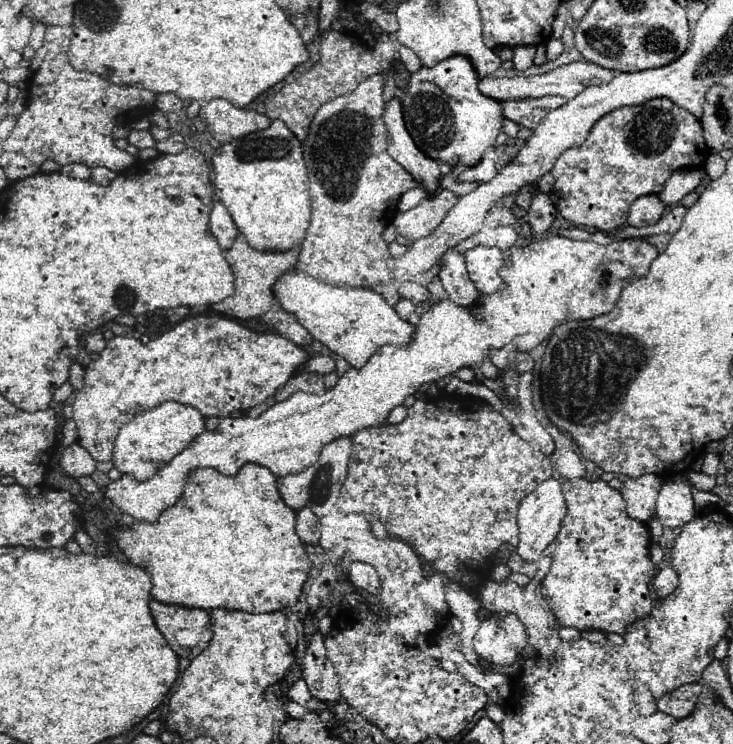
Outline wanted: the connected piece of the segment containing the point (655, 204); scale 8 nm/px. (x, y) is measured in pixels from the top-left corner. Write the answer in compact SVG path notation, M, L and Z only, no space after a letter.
M646 194L640 196L632 208L630 208L630 216L628 216L628 224L630 226L648 226L658 222L666 212L666 204L660 200L658 194Z

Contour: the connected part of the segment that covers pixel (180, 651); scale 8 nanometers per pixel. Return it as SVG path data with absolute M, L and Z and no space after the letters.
M150 600L150 610L152 610L152 616L154 616L158 630L164 634L164 638L168 640L172 650L178 656L192 660L200 652L200 646L196 646L196 648L180 646L174 640L174 632L180 628L192 628L198 632L208 632L210 630L210 614L206 610L200 610L200 608L172 606L172 604L164 604L158 600Z

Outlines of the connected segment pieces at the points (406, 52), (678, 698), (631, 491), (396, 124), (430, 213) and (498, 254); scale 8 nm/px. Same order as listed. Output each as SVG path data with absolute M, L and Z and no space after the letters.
M400 46L400 60L406 64L406 68L408 68L408 72L418 72L420 68L422 68L422 62L420 62L420 58L410 50L410 48L404 48L404 46Z
M682 684L680 688L660 696L658 700L658 710L664 714L670 714L672 718L684 718L690 712L694 712L698 704L698 696L702 692L700 684Z
M644 474L638 478L628 478L620 492L628 504L628 514L640 522L650 522L656 516L654 504L658 498L660 488L664 486L664 480L656 474Z
M393 98L386 104L384 122L386 122L386 130L390 134L388 154L398 164L402 164L406 168L406 172L410 172L418 182L422 182L424 188L428 188L430 192L438 190L438 180L442 176L442 170L436 160L424 156L424 152L420 152L420 148L416 148L412 136L408 134L408 130L404 126L400 99Z
M438 190L434 196L422 200L416 208L398 212L392 224L404 238L418 240L436 230L436 226L444 220L444 216L456 204L456 200L458 200L456 194L448 190Z
M476 246L466 252L466 266L476 290L480 294L498 292L504 284L500 268L504 268L504 254L494 246Z

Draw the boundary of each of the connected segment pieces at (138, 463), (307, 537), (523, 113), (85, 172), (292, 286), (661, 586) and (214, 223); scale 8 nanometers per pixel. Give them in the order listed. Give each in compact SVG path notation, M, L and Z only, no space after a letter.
M162 402L152 410L140 412L134 420L120 428L114 440L114 464L122 474L130 474L136 480L148 480L178 452L190 446L204 430L204 416L196 408L180 402Z
M310 508L296 510L296 534L306 544L318 544L320 532L318 532L318 516Z
M544 96L544 98L524 98L524 100L506 100L504 116L524 128L536 128L542 116L550 110L562 106L566 100L560 96Z
M66 164L62 168L62 172L68 176L74 176L74 178L82 178L82 180L90 178L90 168L86 164Z
M302 272L284 274L274 286L280 306L298 316L298 322L332 353L342 356L354 368L362 368L384 344L404 346L410 342L414 326L402 320L396 310L370 288L326 284Z
M662 568L658 570L656 578L654 578L654 588L658 596L668 596L674 588L678 586L678 574L674 572L674 568Z
M216 202L212 206L212 212L210 212L210 232L216 236L218 244L226 250L232 246L234 238L238 236L238 228L228 212L228 208L222 204L222 202Z

